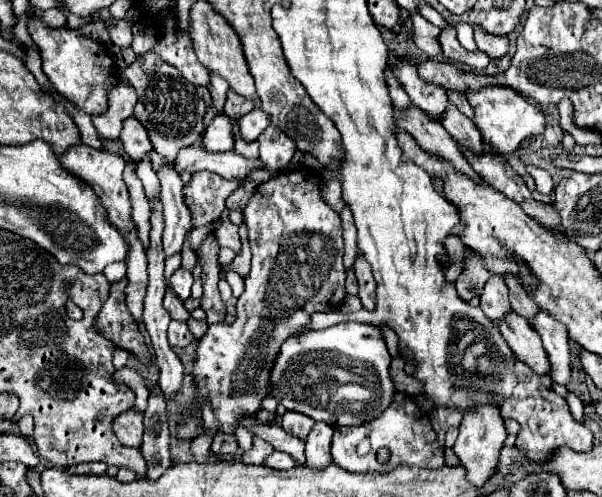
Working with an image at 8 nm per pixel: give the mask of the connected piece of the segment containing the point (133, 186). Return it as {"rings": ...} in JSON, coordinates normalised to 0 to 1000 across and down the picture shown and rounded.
{"rings":[[[211,328],[204,344],[204,360],[211,368],[211,384],[218,396],[218,416],[221,416],[221,445],[228,453],[228,473],[238,485],[241,497],[248,497],[248,408],[234,372],[234,360],[224,348],[224,332]]]}

